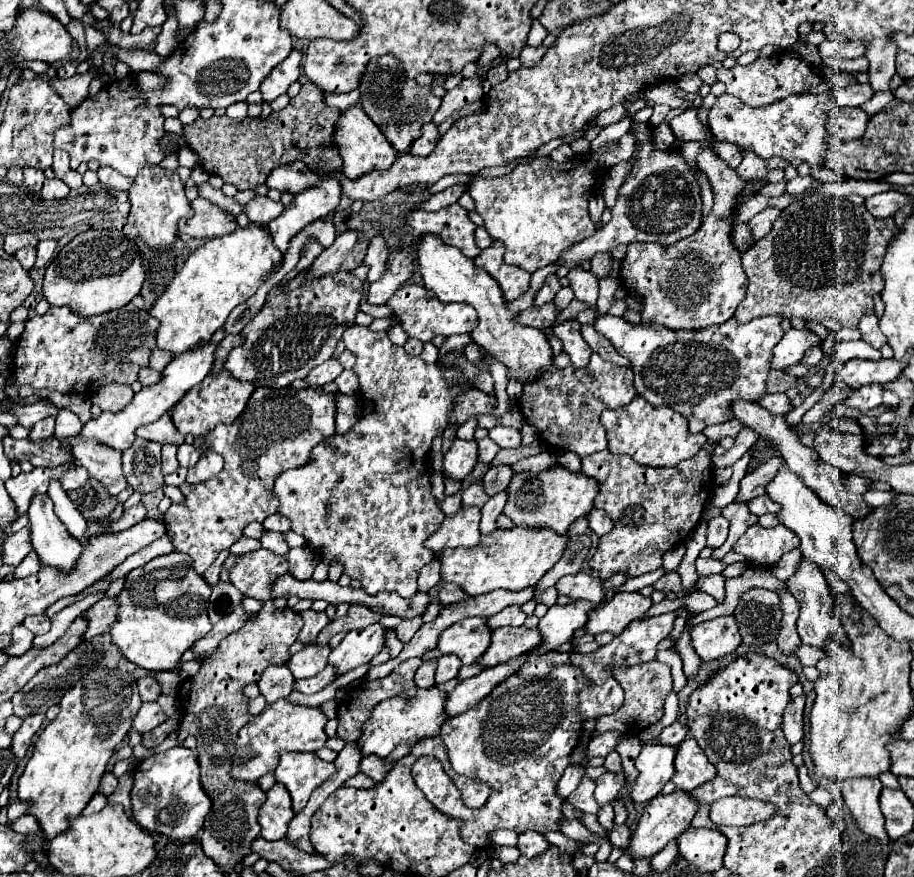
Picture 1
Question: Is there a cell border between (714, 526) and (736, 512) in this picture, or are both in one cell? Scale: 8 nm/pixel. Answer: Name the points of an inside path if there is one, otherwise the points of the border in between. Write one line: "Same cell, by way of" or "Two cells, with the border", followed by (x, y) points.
Two cells, with the border (715, 550), (721, 547), (723, 543), (725, 543), (725, 541), (727, 540), (729, 530), (729, 520), (726, 517), (723, 517), (722, 514)

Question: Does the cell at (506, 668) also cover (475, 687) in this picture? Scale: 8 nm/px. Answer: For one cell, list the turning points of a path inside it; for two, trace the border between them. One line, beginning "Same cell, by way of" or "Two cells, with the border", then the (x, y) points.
Same cell, by way of (488, 677)

